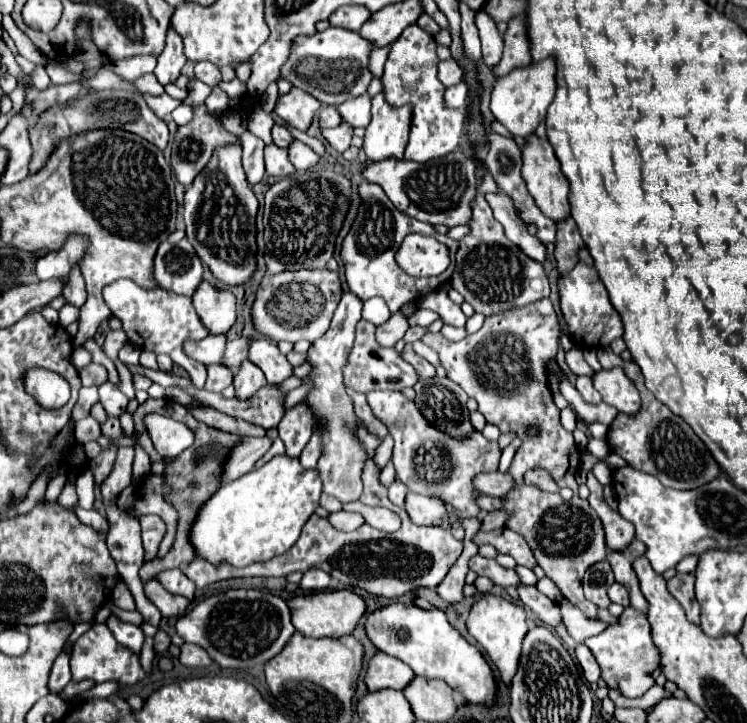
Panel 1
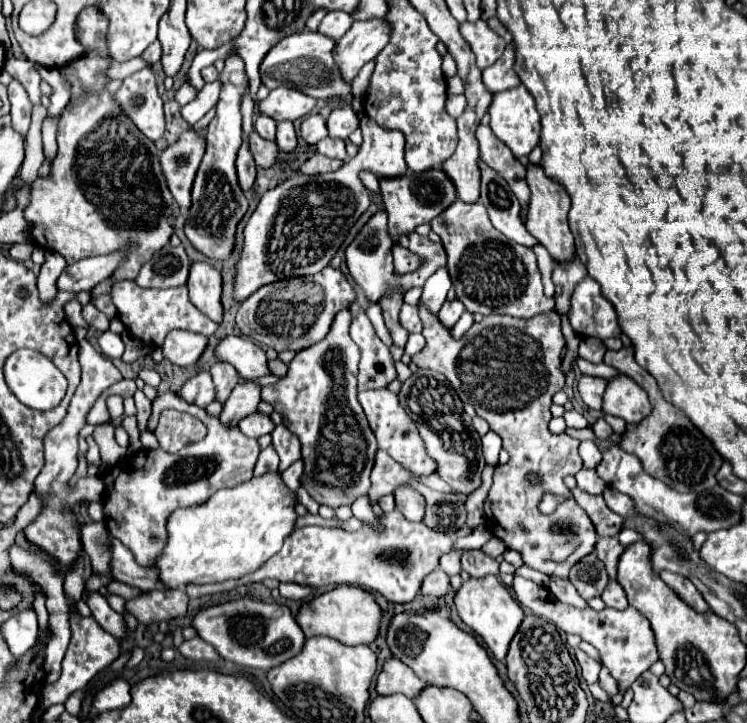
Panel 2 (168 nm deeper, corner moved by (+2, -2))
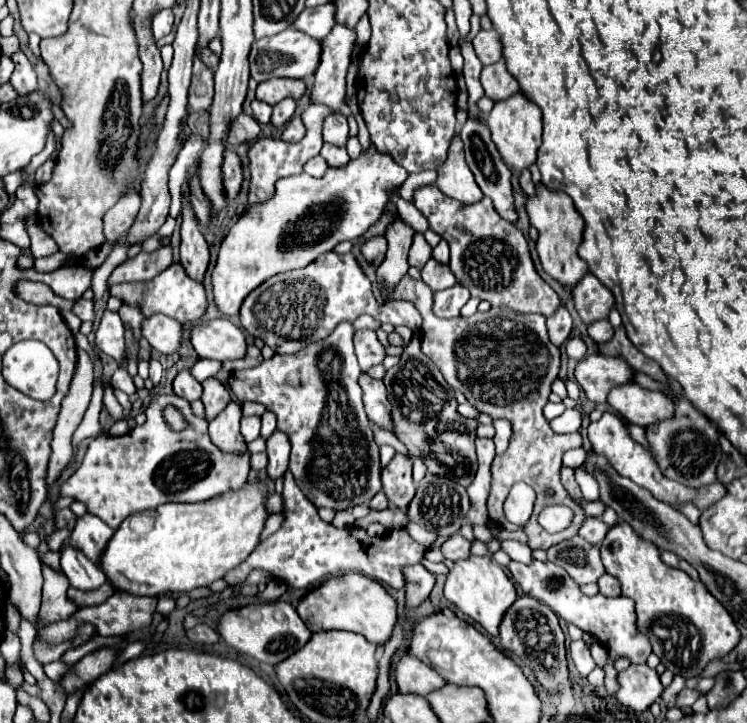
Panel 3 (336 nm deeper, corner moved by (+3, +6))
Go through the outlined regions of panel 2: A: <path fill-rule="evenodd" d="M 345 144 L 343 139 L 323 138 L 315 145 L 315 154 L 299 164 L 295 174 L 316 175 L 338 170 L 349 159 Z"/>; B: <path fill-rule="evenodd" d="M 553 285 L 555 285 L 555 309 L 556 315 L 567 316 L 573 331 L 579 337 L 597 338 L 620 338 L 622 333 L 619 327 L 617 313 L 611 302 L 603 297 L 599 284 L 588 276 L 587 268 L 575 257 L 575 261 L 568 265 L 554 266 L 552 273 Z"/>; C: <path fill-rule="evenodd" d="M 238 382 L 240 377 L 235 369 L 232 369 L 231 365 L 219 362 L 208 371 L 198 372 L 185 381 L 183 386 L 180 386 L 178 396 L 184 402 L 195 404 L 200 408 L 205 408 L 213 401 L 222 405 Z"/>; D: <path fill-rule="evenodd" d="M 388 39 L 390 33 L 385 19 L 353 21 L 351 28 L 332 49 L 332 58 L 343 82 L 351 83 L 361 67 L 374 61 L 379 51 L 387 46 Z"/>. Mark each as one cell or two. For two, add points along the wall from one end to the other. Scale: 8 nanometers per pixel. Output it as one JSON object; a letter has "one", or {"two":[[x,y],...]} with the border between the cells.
{"A":{"two":[[316,152],[329,158],[343,161]]},"B":{"two":[[587,276],[574,288],[567,316]]},"C":{"two":[[208,371],[213,386],[214,400]]},"D":"one"}

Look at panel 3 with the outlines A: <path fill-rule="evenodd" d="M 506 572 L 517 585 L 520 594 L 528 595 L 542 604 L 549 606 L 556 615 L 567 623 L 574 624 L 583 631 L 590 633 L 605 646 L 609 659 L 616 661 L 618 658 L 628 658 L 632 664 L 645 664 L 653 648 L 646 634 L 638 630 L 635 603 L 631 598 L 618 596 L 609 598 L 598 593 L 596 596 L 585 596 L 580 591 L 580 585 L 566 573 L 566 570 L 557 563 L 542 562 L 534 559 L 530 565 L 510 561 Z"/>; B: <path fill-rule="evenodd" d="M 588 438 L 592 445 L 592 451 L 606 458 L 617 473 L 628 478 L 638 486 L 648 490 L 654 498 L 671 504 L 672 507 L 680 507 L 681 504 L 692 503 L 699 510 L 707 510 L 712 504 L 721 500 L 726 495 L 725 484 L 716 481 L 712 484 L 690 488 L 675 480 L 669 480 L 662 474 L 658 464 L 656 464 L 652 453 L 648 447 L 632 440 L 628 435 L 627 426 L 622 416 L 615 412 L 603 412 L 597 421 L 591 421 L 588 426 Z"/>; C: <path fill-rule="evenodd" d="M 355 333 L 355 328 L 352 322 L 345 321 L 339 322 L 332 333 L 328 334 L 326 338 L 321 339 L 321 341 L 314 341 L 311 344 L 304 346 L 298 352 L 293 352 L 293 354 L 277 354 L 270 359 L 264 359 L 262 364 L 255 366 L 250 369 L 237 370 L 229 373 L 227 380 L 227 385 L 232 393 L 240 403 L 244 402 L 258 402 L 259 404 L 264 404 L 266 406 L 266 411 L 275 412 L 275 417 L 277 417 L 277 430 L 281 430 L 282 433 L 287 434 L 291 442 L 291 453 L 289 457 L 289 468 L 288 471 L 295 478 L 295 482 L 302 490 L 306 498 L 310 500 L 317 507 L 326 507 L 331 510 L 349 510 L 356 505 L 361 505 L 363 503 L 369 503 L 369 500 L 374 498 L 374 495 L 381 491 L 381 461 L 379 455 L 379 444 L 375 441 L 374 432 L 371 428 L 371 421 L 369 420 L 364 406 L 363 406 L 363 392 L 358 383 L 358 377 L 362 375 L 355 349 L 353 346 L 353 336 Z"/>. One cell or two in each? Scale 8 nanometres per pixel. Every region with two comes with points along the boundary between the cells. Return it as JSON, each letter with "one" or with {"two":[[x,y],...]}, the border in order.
{"A":"one","B":"one","C":"one"}

